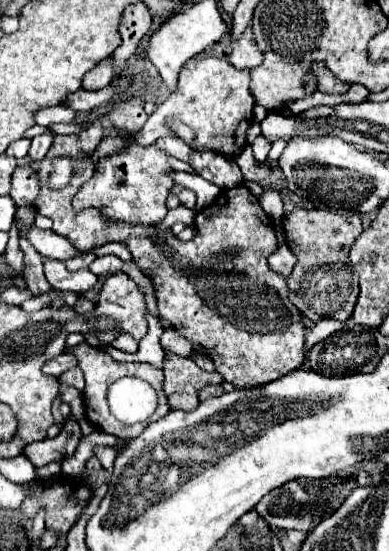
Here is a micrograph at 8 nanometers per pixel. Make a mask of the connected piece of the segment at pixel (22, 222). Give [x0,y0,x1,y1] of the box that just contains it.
[18,207,34,231]

